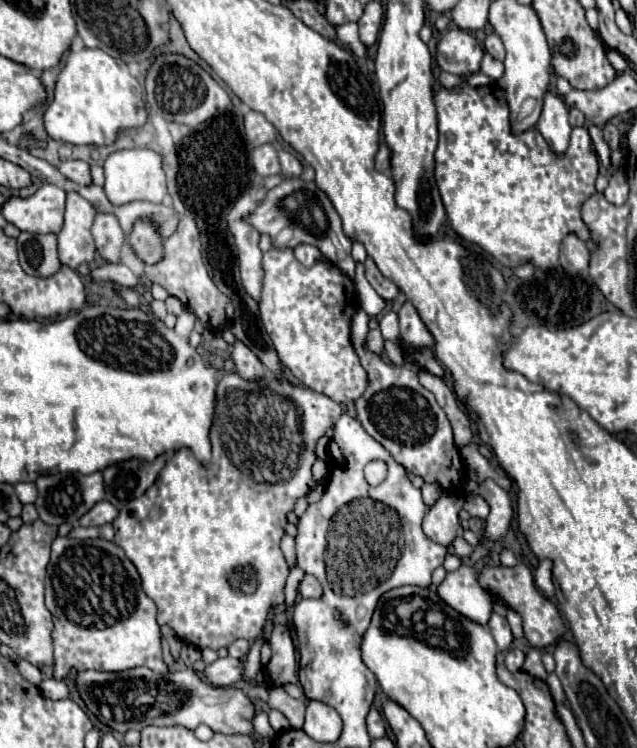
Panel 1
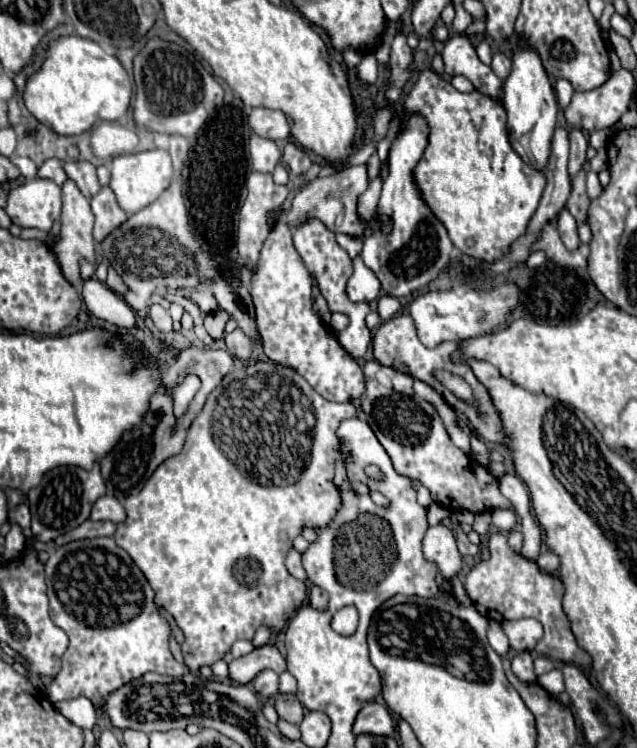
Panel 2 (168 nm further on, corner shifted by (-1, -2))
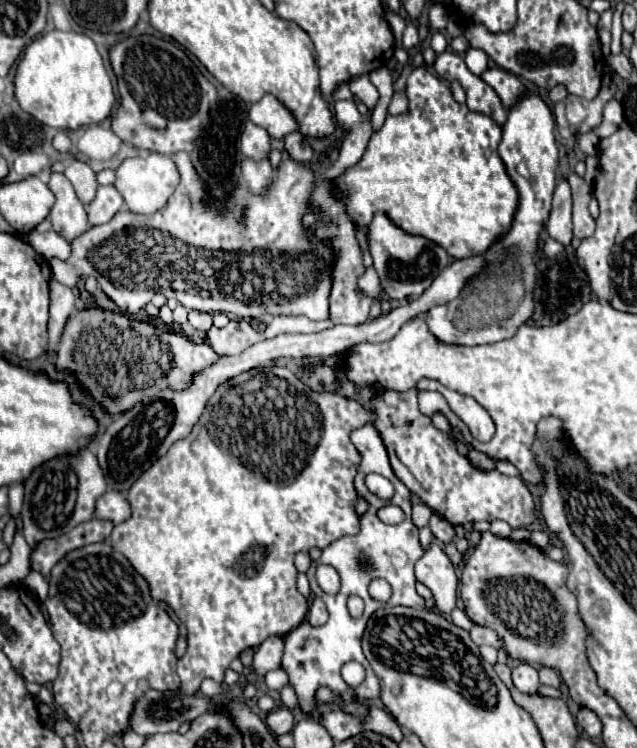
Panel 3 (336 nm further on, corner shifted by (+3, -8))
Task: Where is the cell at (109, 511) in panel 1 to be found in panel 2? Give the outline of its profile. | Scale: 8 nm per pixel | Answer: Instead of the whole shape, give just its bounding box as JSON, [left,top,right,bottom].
[91,496,125,524]

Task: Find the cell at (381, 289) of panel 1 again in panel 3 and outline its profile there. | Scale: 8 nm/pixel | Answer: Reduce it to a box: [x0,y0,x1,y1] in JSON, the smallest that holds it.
[369,212,449,300]

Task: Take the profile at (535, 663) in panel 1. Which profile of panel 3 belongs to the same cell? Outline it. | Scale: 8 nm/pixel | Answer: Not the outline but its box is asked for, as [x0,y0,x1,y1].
[539,666,559,688]

